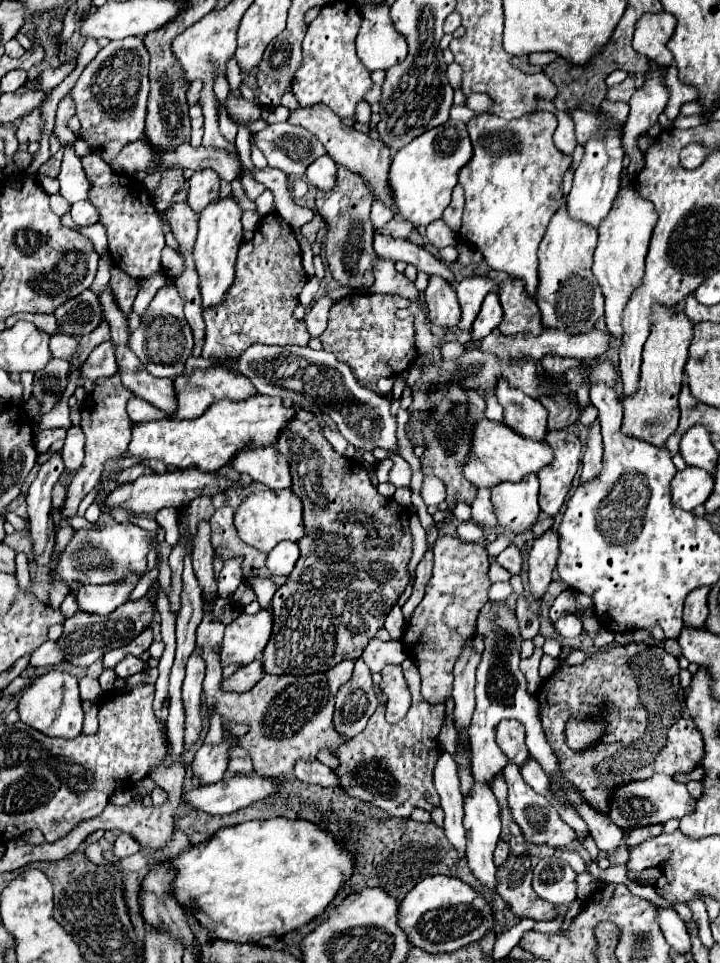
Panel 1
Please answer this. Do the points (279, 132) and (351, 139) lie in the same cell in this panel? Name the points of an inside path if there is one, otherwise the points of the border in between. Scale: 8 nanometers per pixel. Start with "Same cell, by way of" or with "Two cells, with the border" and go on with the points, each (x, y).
Two cells, with the border (287, 122), (291, 123), (292, 125), (303, 127), (304, 129), (310, 131), (310, 133), (313, 133), (322, 142), (322, 145), (326, 148), (327, 154)

